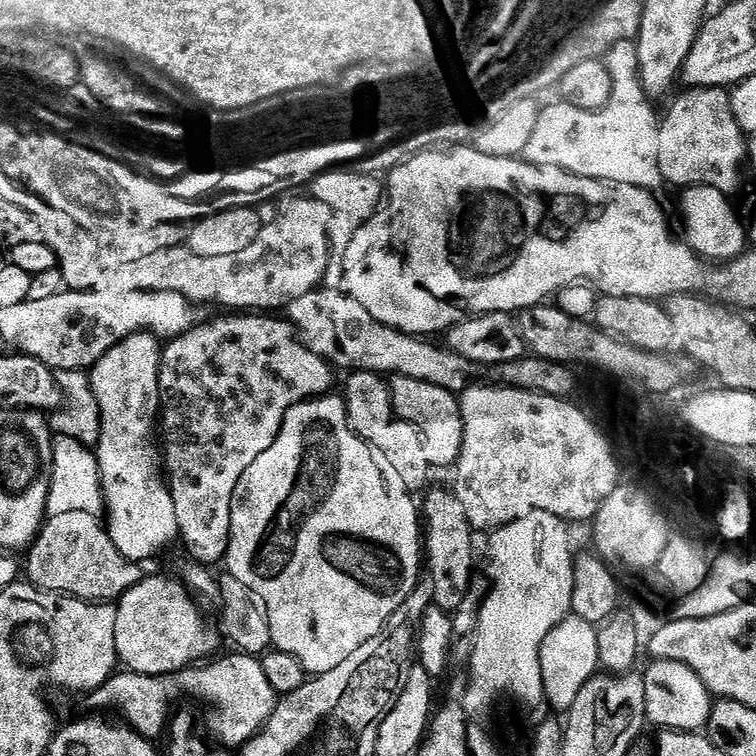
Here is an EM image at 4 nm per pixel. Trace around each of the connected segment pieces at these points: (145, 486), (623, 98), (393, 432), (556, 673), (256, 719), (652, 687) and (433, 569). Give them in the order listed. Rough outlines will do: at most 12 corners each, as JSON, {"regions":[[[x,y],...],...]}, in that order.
{"regions":[[[136,332],[90,369],[114,546],[180,535],[158,447],[162,344]],[[635,51],[599,114],[543,107],[523,159],[590,179],[656,160]],[[353,371],[347,420],[418,494],[432,472],[424,441],[396,418],[387,381]],[[569,615],[540,647],[558,714],[600,668],[597,627]],[[237,651],[169,676],[120,670],[91,693],[156,742],[172,703],[205,700],[207,735],[239,750],[278,697]],[[684,662],[642,672],[647,723],[707,729],[714,697]],[[455,491],[422,500],[426,580],[452,614],[468,591],[474,529]]]}

